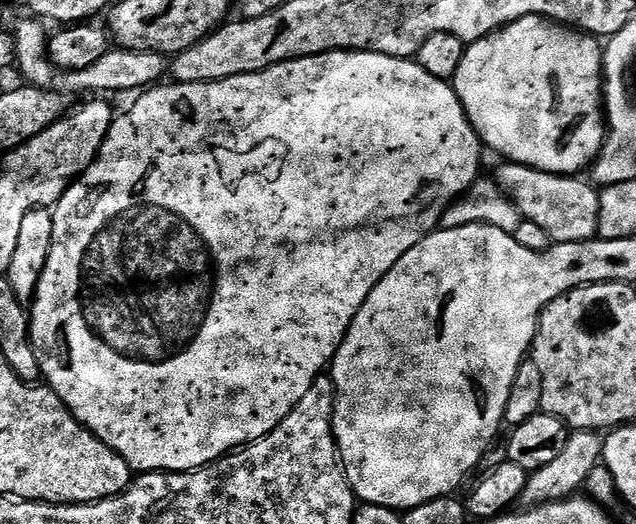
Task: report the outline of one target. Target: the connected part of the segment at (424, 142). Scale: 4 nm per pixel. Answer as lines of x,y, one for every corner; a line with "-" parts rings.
327,52
321,56
311,56
301,60
287,60
281,64
270,66
254,74
242,74
234,78
226,78
209,84
177,84
164,82
141,91
135,97
129,112
124,112
113,119
110,130
104,139
96,161
81,174
80,179
74,181
62,194
62,198
52,208
54,218
54,242
50,246
50,258
46,258
46,270
42,270
42,278
38,282
38,290
30,305
30,323
32,326
32,345
34,354
38,354
38,366
41,377
47,387
58,394
58,398
71,410
73,418
100,439
106,446
110,446
125,460
128,467
137,473
145,472
194,472
198,468
207,468
217,460
235,453
237,450
255,444
264,436
269,436
273,430
302,402
306,390
331,365
345,334
350,330
358,310
362,310
362,302
382,282
386,274
422,238
431,232
437,231
440,219
445,210
463,197
468,189
481,179
480,152
482,145
480,135
468,120
462,102
456,96
456,90
447,80
434,78
434,74
426,74
422,66
415,59
403,60
377,52

